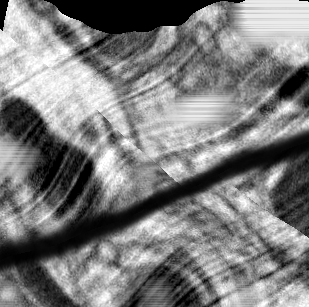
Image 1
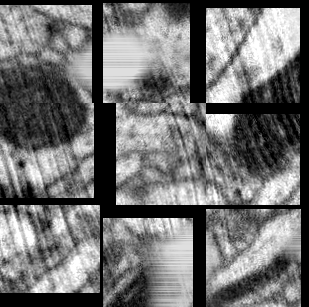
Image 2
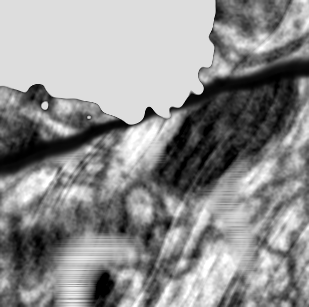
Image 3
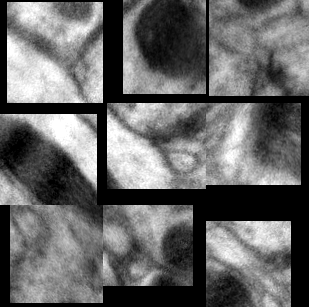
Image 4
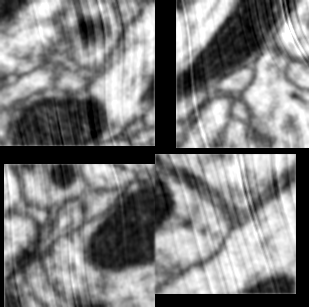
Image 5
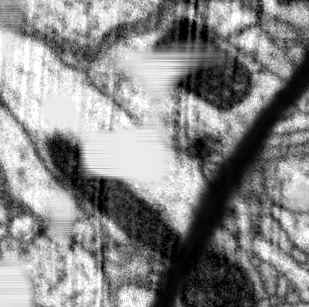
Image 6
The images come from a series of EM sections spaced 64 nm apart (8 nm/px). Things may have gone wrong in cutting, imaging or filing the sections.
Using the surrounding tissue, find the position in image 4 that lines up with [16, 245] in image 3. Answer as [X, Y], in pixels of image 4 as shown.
[228, 293]

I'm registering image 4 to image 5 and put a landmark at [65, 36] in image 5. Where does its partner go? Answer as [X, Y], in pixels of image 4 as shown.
[234, 172]

